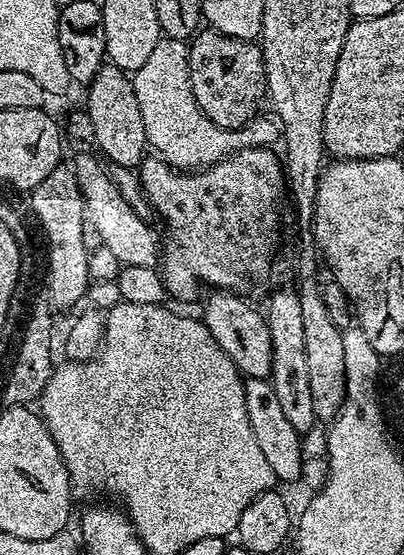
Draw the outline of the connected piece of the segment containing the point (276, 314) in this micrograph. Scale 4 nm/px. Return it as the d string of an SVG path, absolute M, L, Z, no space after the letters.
M283 289L275 293L267 310L265 309L270 340L273 342L273 368L270 383L278 397L278 403L284 417L293 426L296 433L305 436L317 419L313 408L312 392L309 389L308 368L305 361L304 325L298 293L294 289Z

